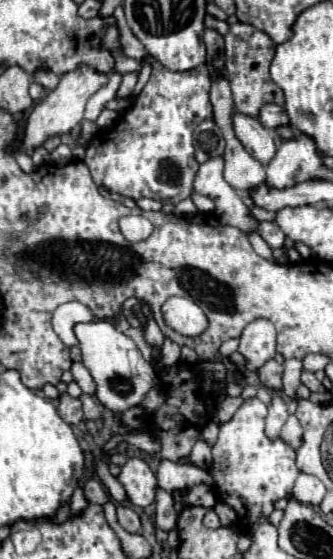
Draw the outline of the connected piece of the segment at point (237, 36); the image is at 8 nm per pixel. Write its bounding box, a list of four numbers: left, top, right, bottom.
[224,22,284,116]

